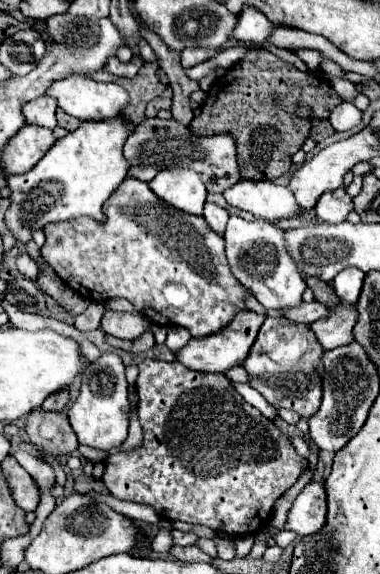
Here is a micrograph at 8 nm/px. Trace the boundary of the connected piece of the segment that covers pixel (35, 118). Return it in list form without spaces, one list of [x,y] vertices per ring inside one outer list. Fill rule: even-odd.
[[[44,94],[44,96],[24,104],[22,114],[26,116],[28,124],[54,128],[56,126],[56,108],[58,108],[58,102],[54,102],[54,98]]]

